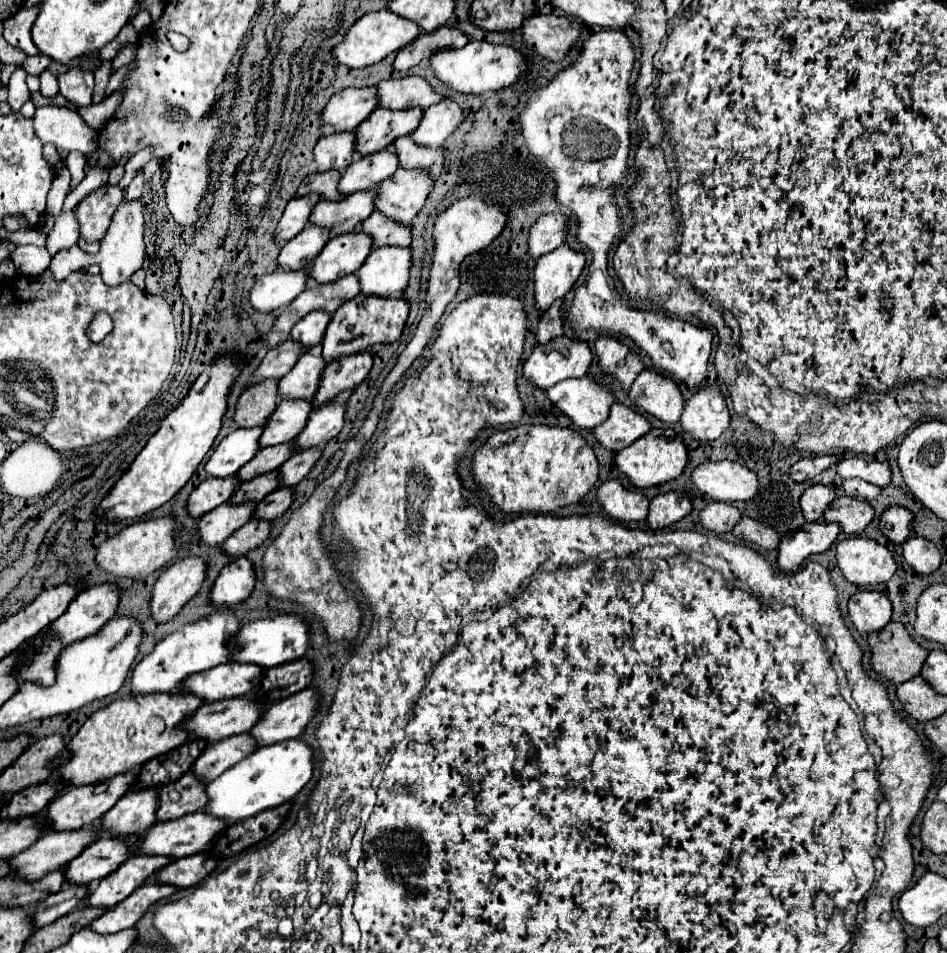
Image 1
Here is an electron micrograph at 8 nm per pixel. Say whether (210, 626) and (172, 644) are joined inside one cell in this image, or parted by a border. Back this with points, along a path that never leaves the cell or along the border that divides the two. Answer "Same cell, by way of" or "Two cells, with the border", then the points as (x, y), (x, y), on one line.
Same cell, by way of (178, 641)

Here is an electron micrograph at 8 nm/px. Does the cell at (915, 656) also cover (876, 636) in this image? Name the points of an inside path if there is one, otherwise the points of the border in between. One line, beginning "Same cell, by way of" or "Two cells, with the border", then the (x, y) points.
Same cell, by way of (889, 653)

